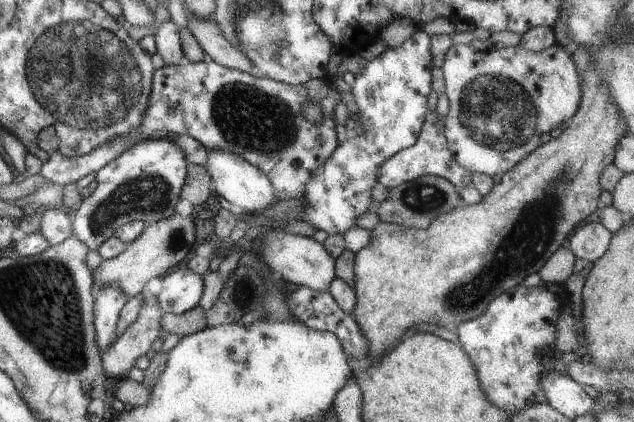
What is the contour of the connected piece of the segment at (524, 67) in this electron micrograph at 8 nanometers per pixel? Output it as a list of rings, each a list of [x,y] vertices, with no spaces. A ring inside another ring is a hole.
[[[557,43],[540,52],[525,51],[518,45],[515,47],[503,47],[503,49],[490,48],[486,51],[475,51],[470,45],[451,45],[440,66],[443,82],[444,93],[448,100],[448,113],[444,116],[444,139],[446,140],[447,150],[452,159],[465,170],[472,174],[484,174],[487,176],[506,173],[511,167],[514,167],[519,161],[531,154],[541,144],[541,135],[543,133],[556,133],[561,123],[569,120],[575,113],[580,101],[580,86],[578,72],[572,61],[570,49],[561,47]]]

